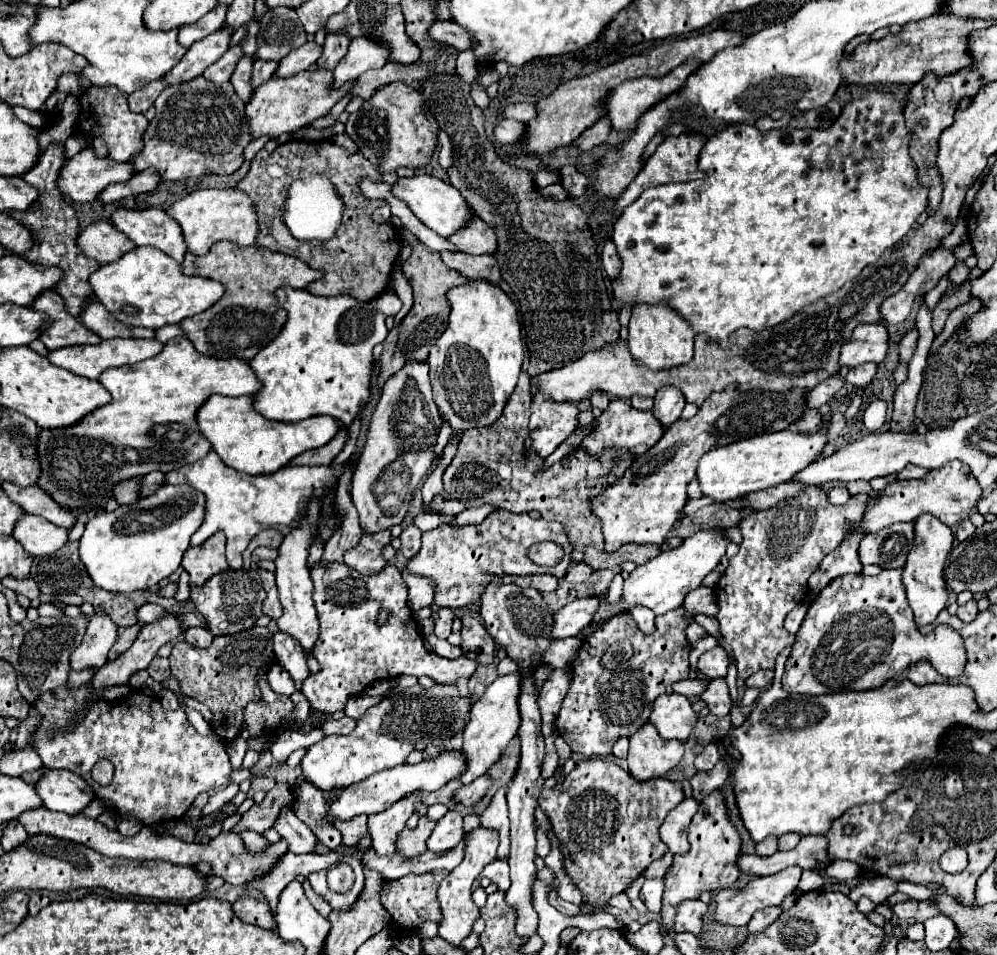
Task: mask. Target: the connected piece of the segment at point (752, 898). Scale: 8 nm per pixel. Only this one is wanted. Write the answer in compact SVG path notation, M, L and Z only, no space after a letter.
M787 866L785 870L773 874L773 876L761 876L761 878L755 878L753 882L749 882L747 886L743 886L741 890L737 888L727 888L727 890L721 890L717 894L717 910L715 910L715 918L723 924L733 924L733 926L747 926L749 920L753 918L753 914L757 910L765 910L767 906L781 906L783 898L793 894L793 890L797 888L799 884L799 878L801 878L801 870L797 866Z

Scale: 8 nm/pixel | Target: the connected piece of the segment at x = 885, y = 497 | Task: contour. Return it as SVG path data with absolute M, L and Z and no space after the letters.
M953 460L937 470L931 470L921 480L893 480L887 484L887 490L881 490L877 496L869 496L863 518L859 522L853 522L849 532L863 532L863 534L875 534L891 524L897 522L913 522L921 514L933 514L947 526L957 526L961 520L971 516L971 510L975 508L977 500L981 498L981 486L971 474L969 466L965 466L959 460Z

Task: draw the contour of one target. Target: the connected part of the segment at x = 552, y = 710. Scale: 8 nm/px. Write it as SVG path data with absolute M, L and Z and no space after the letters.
M567 668L551 670L551 674L539 694L539 710L541 710L541 718L545 722L553 722L557 718L561 702L567 694L569 682L571 682L571 672Z

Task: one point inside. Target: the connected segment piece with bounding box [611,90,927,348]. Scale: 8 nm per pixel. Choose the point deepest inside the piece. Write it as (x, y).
(783, 218)

